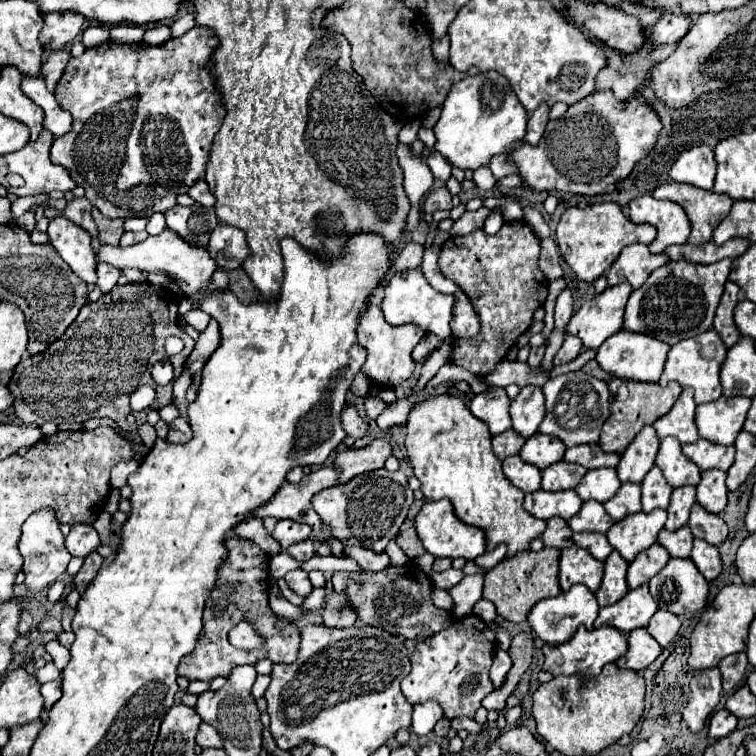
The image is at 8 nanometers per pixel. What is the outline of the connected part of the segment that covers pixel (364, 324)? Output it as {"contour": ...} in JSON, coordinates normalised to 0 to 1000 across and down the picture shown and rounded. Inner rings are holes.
{"contour":[[[491,402],[485,413],[478,418],[475,431],[472,431],[472,444],[475,455],[485,463],[485,479],[480,481],[480,492],[504,513],[522,513],[533,503],[538,503],[549,487],[549,479],[544,474],[544,463],[549,455],[562,444],[557,434],[549,429],[536,429],[536,431],[517,431],[512,423],[507,423],[507,413],[499,402]]]}

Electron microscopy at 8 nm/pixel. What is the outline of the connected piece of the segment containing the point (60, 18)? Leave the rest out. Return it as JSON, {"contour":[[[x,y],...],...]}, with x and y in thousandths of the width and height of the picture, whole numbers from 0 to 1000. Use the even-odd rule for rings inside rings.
{"contour":[[[97,16],[60,19],[57,26],[60,26],[60,34],[52,45],[52,56],[62,69],[81,66],[86,58],[97,56],[112,29],[110,21],[102,21]]]}

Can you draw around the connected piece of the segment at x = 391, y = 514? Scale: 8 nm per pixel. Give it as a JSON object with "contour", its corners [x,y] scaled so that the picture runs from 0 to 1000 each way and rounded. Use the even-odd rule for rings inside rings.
{"contour":[[[504,619],[475,627],[456,640],[425,648],[419,656],[414,656],[414,672],[425,688],[440,698],[440,709],[456,722],[478,722],[504,733],[509,730],[509,722],[528,706],[528,696],[538,685],[546,661],[549,659],[538,630],[530,622],[515,624]]]}

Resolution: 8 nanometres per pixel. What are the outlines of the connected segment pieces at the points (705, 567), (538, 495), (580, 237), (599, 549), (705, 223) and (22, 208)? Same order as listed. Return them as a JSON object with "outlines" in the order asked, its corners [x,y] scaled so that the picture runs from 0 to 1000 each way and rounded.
{"outlines":[[[[919,714],[917,720],[917,730],[914,730],[914,741],[919,743],[919,749],[925,751],[925,757],[935,765],[943,767],[954,759],[954,738],[951,738],[951,728],[946,722],[940,722],[933,714]]],[[[708,648],[702,653],[694,653],[692,672],[718,688],[726,688],[731,683],[742,683],[753,688],[761,683],[769,672],[771,661],[761,648],[747,648],[747,651],[721,651],[721,648]]],[[[798,267],[784,270],[776,275],[750,275],[737,296],[734,312],[737,325],[742,331],[742,339],[755,352],[755,357],[763,362],[771,373],[787,373],[792,365],[803,360],[803,354],[816,344],[819,333],[837,323],[861,323],[866,317],[869,304],[861,296],[840,296],[835,294],[824,280],[821,272],[813,267]]],[[[769,704],[769,706],[758,706],[758,717],[769,725],[774,725],[779,733],[784,733],[790,741],[800,741],[808,730],[811,722],[806,720],[803,709],[795,704]]],[[[890,238],[866,249],[864,262],[896,267],[909,280],[914,291],[911,323],[938,320],[943,312],[943,304],[964,283],[970,270],[970,265],[962,257],[946,257],[940,251],[930,251],[930,249],[890,241]]],[[[54,257],[50,259],[36,259],[36,261],[24,261],[17,270],[15,270],[15,296],[28,286],[28,283],[33,283],[41,272],[45,270],[56,271],[63,263],[62,257]]]]}

